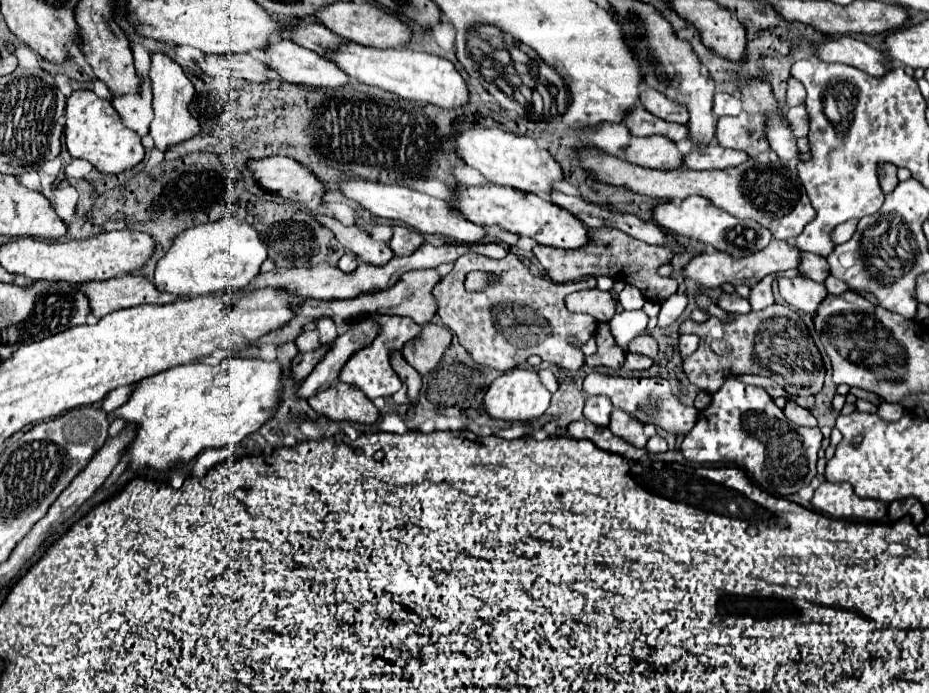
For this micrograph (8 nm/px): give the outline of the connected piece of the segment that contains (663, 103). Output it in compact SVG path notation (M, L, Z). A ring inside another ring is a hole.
M650 87L642 89L640 93L642 93L642 101L640 103L650 113L654 113L656 117L660 117L664 121L674 121L674 123L686 123L688 113L686 113L686 109L682 105L666 99L662 93L658 93L658 91L650 89Z

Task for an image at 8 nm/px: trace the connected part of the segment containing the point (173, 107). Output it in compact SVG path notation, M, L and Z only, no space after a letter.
M150 53L148 77L152 81L152 95L154 95L154 99L152 99L154 119L152 119L148 129L150 129L150 135L154 139L156 149L166 153L172 145L188 141L200 133L198 119L194 119L188 111L188 105L190 105L196 91L194 91L194 85L190 83L190 79L184 75L182 67L166 53Z

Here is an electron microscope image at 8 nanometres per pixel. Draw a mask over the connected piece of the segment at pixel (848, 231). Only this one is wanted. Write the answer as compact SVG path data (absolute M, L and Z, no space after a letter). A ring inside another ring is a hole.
M852 219L852 221L846 221L846 223L842 223L842 225L838 225L838 227L834 229L834 233L832 233L832 241L834 241L836 245L846 243L846 241L852 237L854 227L856 227L856 221L854 221L854 219Z

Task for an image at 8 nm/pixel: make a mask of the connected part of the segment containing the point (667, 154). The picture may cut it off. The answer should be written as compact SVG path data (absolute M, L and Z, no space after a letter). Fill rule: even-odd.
M662 135L632 137L626 149L626 161L646 169L682 169L682 153L674 141Z

